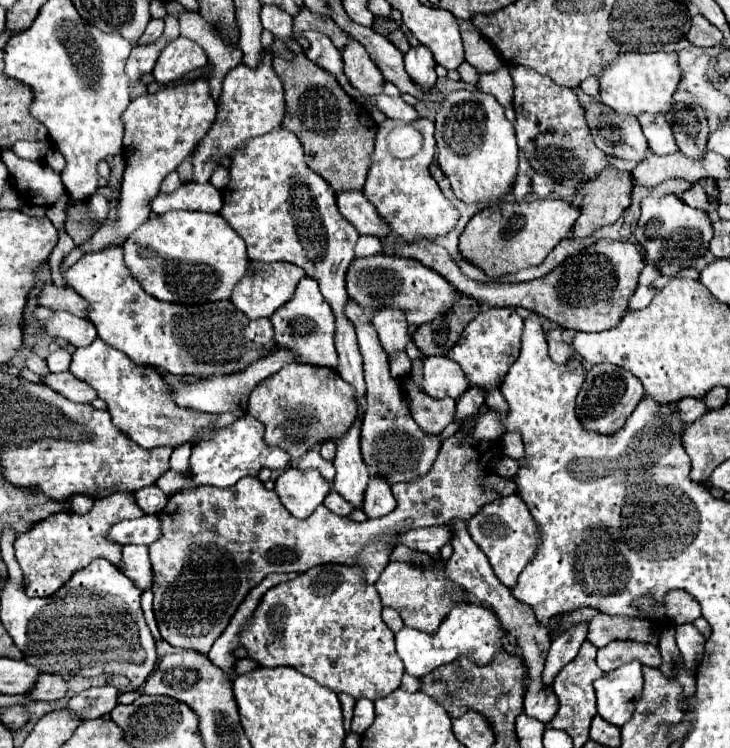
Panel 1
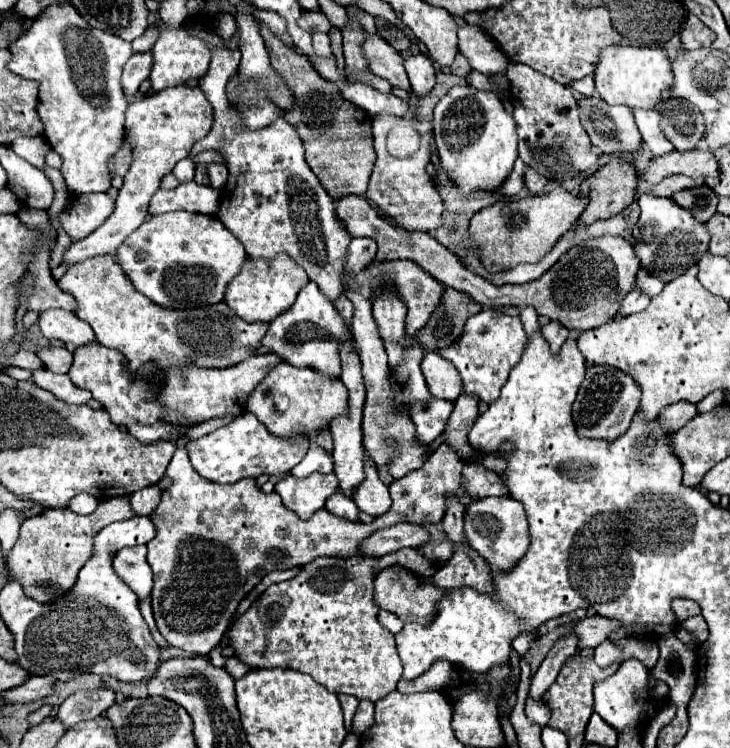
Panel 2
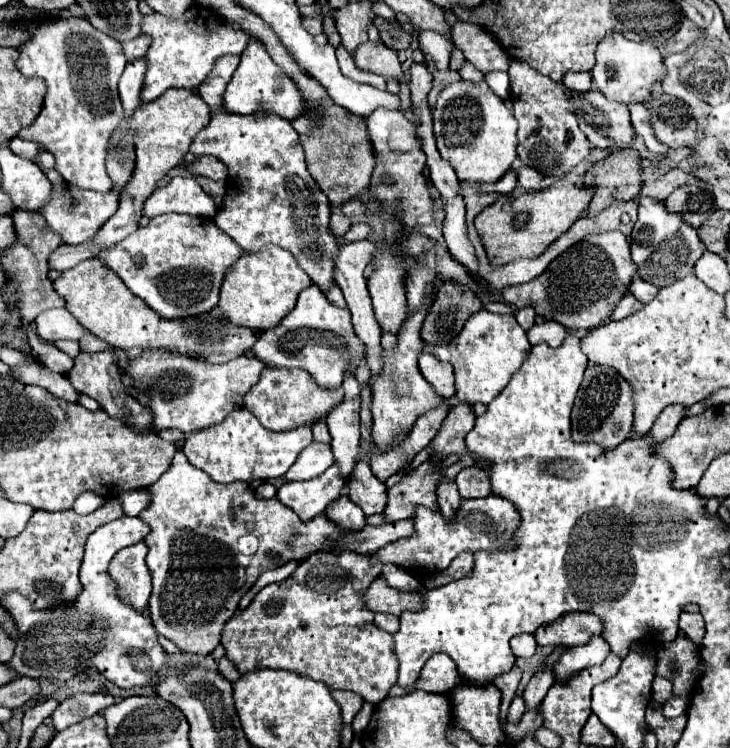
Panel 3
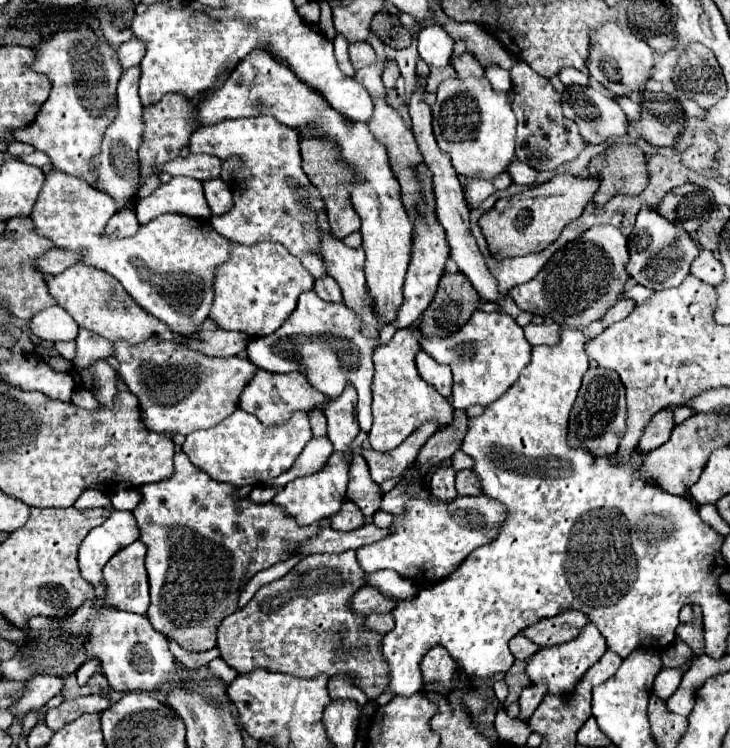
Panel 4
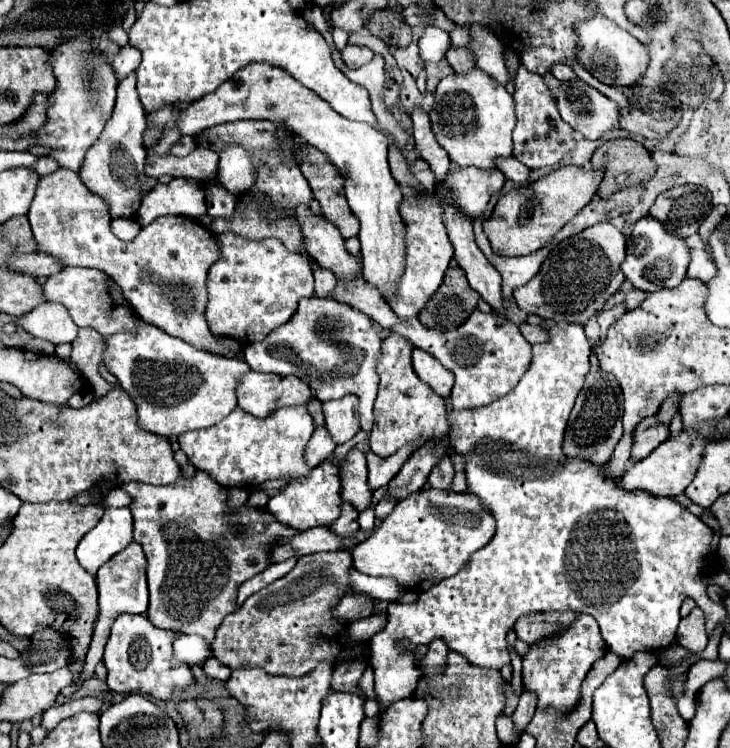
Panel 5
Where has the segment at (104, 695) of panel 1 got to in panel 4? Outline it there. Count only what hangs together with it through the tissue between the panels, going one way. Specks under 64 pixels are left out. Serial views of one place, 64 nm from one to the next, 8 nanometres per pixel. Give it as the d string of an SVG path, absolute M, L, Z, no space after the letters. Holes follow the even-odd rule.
M80 696L74 700L64 700L58 708L50 710L44 718L44 722L48 724L48 728L52 728L54 732L64 728L68 722L74 722L74 718L80 718L82 714L88 712L104 712L110 706L110 700L104 696Z

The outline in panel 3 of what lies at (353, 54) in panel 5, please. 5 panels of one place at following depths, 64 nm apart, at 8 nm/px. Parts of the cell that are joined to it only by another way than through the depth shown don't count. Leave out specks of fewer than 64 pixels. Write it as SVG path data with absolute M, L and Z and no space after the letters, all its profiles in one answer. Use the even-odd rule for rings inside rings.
M364 42L364 44L360 44L360 48L354 54L354 62L360 70L380 74L388 80L408 82L404 72L402 72L402 64L398 60L398 54L392 48L384 46L382 42Z

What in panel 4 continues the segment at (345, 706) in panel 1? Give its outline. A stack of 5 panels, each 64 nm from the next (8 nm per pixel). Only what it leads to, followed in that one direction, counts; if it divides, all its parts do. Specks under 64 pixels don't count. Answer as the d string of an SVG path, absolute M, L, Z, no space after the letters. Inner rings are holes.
M336 676L328 682L328 692L330 692L332 700L352 700L352 702L356 702L358 708L362 708L368 702L368 698L362 694L362 690L352 686L352 682L342 676Z

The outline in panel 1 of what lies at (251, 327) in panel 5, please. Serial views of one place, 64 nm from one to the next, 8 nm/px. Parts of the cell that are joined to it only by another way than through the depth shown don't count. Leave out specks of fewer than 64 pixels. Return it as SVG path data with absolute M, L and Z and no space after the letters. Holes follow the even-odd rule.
M252 262L244 280L240 280L240 284L236 284L230 300L236 304L236 308L244 310L246 316L250 316L250 318L262 318L262 316L270 318L282 304L286 304L290 300L290 296L294 294L302 276L304 276L304 270L296 268L294 264L288 264L288 262L272 262L272 264Z

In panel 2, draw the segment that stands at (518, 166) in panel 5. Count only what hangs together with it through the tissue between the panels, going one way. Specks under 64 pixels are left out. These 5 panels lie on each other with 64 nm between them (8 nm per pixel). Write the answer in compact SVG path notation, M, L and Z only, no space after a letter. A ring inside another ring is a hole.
M528 168L528 172L526 172L526 188L532 194L544 194L544 186L546 184L548 184L548 180L544 176L540 176L536 170Z

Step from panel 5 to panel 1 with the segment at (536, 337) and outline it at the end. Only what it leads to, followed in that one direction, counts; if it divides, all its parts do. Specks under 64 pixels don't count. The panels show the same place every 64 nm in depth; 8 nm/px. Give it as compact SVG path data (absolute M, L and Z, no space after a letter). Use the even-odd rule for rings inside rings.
M552 328L548 332L548 346L550 346L550 358L556 364L564 364L572 356L570 344L562 340L562 328Z

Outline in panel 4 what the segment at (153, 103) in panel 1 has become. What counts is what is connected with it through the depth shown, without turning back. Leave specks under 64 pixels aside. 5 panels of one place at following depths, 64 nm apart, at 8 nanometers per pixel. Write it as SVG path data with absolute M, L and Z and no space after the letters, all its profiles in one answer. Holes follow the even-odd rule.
M168 94L158 104L144 108L144 112L142 112L144 132L142 132L142 144L140 144L140 174L142 174L140 184L144 184L144 178L148 178L156 172L154 168L160 168L166 162L178 158L180 150L184 146L188 146L190 136L196 130L190 124L192 116L196 114L196 108L198 108L198 104L182 94ZM134 198L134 202L128 208L116 212L108 220L108 224L104 228L104 234L110 236L110 238L126 238L126 236L136 234L138 228L140 228L140 224L138 224L138 218L136 218L136 210L134 208L136 208L136 198ZM52 248L50 252L46 252L44 256L40 256L40 260L36 260L36 266L44 272L44 274L60 274L66 268L70 268L72 264L78 262L78 254L72 250L60 250L60 248Z

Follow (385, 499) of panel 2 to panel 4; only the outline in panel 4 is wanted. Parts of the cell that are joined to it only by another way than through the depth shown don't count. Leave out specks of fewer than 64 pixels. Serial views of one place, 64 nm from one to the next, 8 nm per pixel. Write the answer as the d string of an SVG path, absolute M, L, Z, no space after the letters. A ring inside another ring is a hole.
M354 456L350 462L350 480L348 480L348 500L360 506L364 516L372 516L380 510L382 502L382 490L380 486L370 478L368 464L362 456Z

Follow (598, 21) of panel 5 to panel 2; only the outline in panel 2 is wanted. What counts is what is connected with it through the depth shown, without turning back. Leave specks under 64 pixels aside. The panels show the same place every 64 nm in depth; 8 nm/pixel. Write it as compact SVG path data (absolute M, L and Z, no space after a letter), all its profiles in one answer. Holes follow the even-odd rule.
M612 46L604 48L598 68L594 72L596 90L610 106L628 106L630 110L648 108L654 110L662 100L664 92L672 88L672 66L670 56L662 48L634 48L634 46Z

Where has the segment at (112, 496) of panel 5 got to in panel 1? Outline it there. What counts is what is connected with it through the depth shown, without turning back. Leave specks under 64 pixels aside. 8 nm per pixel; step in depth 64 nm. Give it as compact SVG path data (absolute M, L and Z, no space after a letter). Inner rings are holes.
M156 484L138 490L136 494L136 504L146 512L146 514L160 514L168 502L168 494L164 494Z

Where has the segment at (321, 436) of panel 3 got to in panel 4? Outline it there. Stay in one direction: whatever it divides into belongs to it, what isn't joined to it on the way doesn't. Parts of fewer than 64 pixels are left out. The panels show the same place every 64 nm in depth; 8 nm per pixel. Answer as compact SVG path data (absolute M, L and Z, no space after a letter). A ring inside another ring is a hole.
M312 410L310 414L310 424L312 424L312 432L314 436L326 436L326 418L322 414L322 410Z

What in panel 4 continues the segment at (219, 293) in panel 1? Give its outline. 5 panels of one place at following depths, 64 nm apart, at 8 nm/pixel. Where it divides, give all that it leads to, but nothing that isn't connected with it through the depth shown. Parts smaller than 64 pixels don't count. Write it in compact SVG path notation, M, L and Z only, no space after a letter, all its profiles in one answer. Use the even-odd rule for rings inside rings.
M52 170L46 176L46 184L40 192L40 200L36 202L36 208L32 210L30 216L36 224L38 234L50 238L56 248L80 252L82 264L96 266L104 272L110 272L146 312L150 312L152 316L156 316L158 320L168 324L168 328L172 328L172 332L176 332L180 336L194 336L194 332L198 332L204 318L208 318L208 314L210 314L210 308L214 302L212 286L214 286L216 268L222 266L230 258L232 242L228 242L224 236L220 236L212 228L210 220L190 218L190 216L182 216L182 214L156 216L148 224L142 224L134 236L122 238L122 240L112 240L112 238L104 236L104 226L112 218L112 212L116 212L114 200L106 192L100 192L88 184L82 184L82 180L76 180L74 176Z

